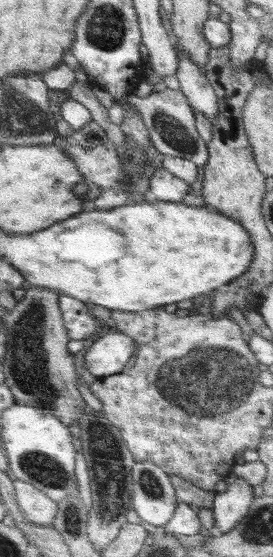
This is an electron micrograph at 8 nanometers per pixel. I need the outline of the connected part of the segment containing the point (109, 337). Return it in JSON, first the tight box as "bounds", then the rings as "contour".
{"bounds":[83,329,137,379],"contour":[[[106,329],[86,352],[83,366],[100,379],[116,375],[137,351],[136,339],[131,335]]]}

